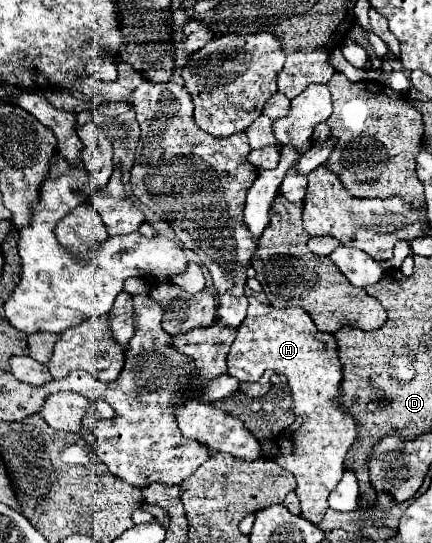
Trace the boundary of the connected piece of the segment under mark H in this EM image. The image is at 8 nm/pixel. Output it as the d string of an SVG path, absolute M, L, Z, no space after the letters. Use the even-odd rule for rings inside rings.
M251 295L247 317L237 329L237 337L227 355L227 373L239 381L259 381L265 369L287 377L295 413L293 425L275 439L279 447L271 459L295 475L301 515L317 525L327 509L331 489L343 477L345 455L357 437L357 421L339 403L343 365L339 361L337 341L331 333L319 331L305 309L277 309Z

